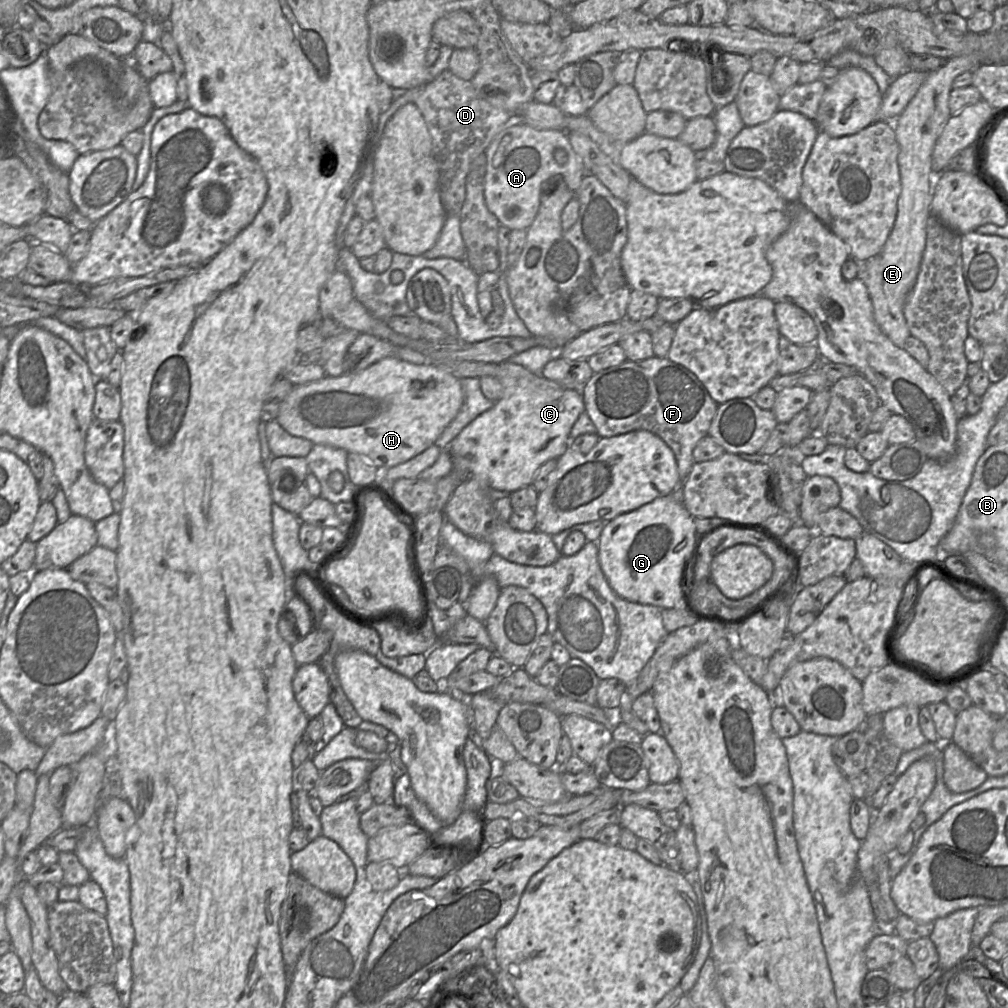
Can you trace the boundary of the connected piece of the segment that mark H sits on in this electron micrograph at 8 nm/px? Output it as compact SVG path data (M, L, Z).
M398 357L384 358L354 374L324 378L294 385L282 402L278 423L291 435L314 444L341 448L357 453L375 467L387 470L402 464L434 445L460 411L464 395L460 379L434 363L413 364Z

